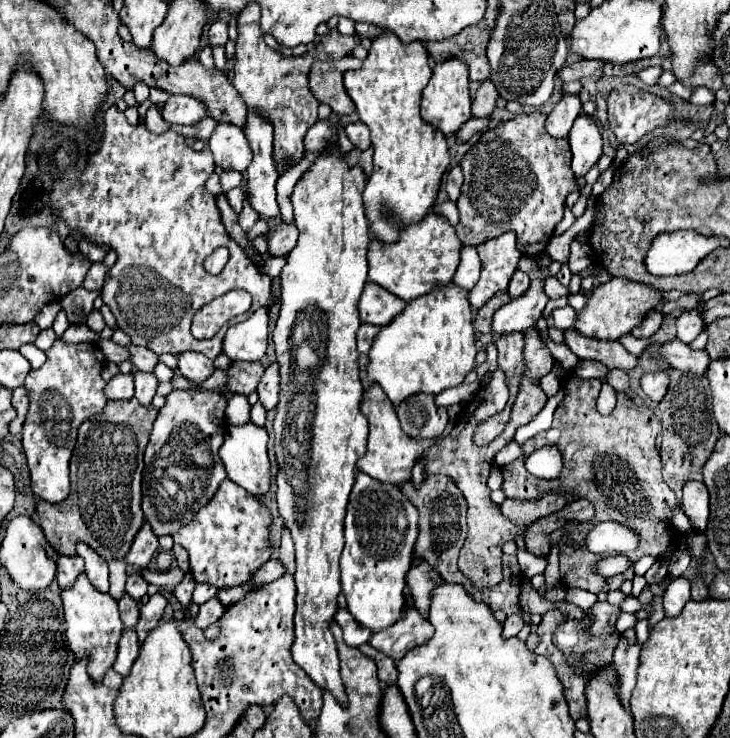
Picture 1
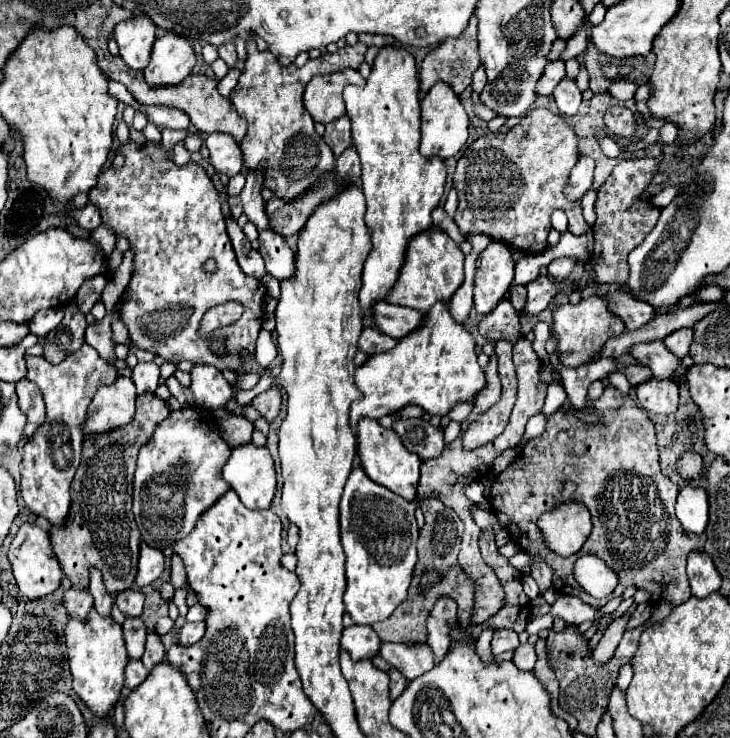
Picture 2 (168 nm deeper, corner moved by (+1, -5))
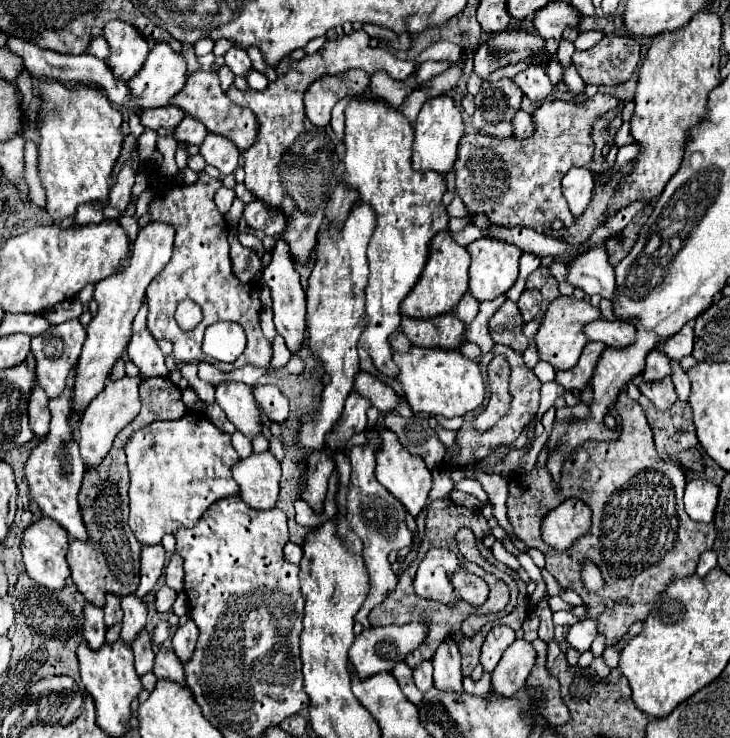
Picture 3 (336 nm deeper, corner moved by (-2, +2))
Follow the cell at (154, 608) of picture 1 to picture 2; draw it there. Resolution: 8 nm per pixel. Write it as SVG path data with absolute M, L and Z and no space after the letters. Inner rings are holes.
M148 631L146 635L146 649L144 649L144 655L142 655L142 663L144 667L150 671L156 663L164 661L164 647L162 647L162 641L160 641L160 635L156 631Z

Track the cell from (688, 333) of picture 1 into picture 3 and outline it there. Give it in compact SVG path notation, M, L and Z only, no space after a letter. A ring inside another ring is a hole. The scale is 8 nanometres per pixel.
M685 324L675 336L671 336L663 344L663 352L673 360L681 360L683 356L691 356L691 352L693 352L693 326Z

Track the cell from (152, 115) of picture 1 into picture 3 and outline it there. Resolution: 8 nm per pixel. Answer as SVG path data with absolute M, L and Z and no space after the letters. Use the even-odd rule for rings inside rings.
M185 114L185 118L181 120L181 124L175 128L175 138L181 142L191 142L191 144L201 144L201 140L207 136L205 126L191 118L189 114Z

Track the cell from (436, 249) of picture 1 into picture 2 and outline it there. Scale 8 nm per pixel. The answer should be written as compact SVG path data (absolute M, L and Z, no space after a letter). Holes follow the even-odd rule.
M430 229L418 233L408 243L404 265L400 267L396 283L388 291L386 301L426 313L436 301L448 301L452 293L462 285L464 279L462 265L464 265L464 253L444 231Z

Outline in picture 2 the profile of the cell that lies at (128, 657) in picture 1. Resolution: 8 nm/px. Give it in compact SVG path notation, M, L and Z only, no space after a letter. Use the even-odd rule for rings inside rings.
M130 659L126 669L124 669L124 687L128 687L128 689L138 687L138 683L142 683L146 679L146 675L148 675L148 671L142 665L142 661Z

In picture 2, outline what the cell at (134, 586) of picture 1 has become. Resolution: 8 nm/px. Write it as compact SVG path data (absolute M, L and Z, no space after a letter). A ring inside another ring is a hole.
M126 589L116 597L116 603L120 607L120 611L124 615L130 617L138 617L142 613L142 605L144 605L144 593L138 589Z

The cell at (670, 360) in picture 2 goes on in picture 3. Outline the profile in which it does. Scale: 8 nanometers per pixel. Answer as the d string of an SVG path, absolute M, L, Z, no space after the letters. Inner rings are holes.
M595 320L583 326L583 332L589 340L603 342L605 346L615 346L615 348L625 348L635 340L635 332L631 324L625 322L611 322L611 320Z

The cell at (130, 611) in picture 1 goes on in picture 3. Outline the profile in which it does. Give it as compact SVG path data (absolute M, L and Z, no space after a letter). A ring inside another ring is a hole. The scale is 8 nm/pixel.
M141 632L139 640L133 642L133 652L135 652L135 668L137 668L137 674L139 676L145 676L147 672L153 670L153 660L155 660L155 654L153 654L153 648L151 648L151 642L149 642L149 634L147 632Z

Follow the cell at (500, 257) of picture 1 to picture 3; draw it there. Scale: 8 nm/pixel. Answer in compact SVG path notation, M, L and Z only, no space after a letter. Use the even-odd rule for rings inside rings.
M485 238L467 244L467 252L471 254L469 292L479 302L495 300L515 284L521 248Z

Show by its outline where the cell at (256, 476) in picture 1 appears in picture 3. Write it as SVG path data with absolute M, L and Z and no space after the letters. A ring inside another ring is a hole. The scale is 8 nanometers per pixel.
M269 450L263 452L263 454L251 454L249 458L241 460L239 464L235 464L235 466L233 466L233 478L237 480L239 488L243 488L243 494L239 492L239 496L243 498L243 502L245 502L249 508L253 508L253 510L271 510L271 508L275 508L275 502L277 502L277 496L279 496L281 464L279 464L279 460L277 460Z

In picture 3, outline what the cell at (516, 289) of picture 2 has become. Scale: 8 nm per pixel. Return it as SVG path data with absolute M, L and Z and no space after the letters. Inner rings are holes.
M525 290L517 304L521 310L523 322L531 322L531 320L535 320L535 316L541 308L541 292L539 290Z

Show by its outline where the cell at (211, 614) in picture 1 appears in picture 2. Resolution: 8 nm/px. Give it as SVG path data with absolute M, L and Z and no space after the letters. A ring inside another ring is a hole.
M200 621L200 623L184 623L184 627L180 629L180 643L182 645L192 645L192 643L198 643L202 639L206 631L206 623Z

